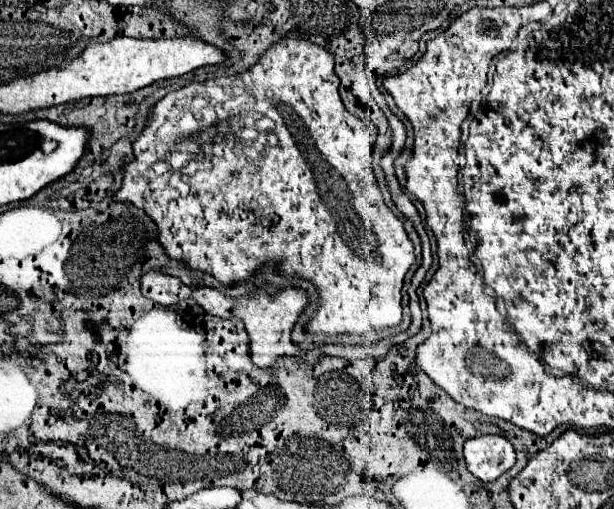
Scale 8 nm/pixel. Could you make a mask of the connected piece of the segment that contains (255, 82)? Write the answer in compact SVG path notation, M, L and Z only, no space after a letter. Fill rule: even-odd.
M279 39L277 43L269 45L269 49L261 55L261 59L251 69L237 75L207 79L203 83L191 83L179 91L167 93L161 101L157 101L155 107L151 107L149 111L149 123L145 125L141 135L133 141L135 157L133 161L123 165L123 183L121 183L121 189L113 195L113 201L129 203L145 211L155 221L157 225L155 239L161 243L169 259L183 261L187 267L195 271L209 273L225 287L233 287L241 281L247 281L259 271L259 267L267 263L275 265L279 273L285 277L301 277L311 281L319 291L319 307L303 327L307 333L323 335L323 337L369 335L401 323L403 277L409 271L411 263L415 261L413 243L403 229L403 221L385 205L371 167L375 139L377 139L377 127L373 123L365 123L363 119L351 115L345 109L339 97L339 77L333 71L333 55L327 49L305 39ZM261 113L267 115L271 121L275 121L275 129L279 137L277 145L269 145L265 135L257 131L257 121L263 117Z

